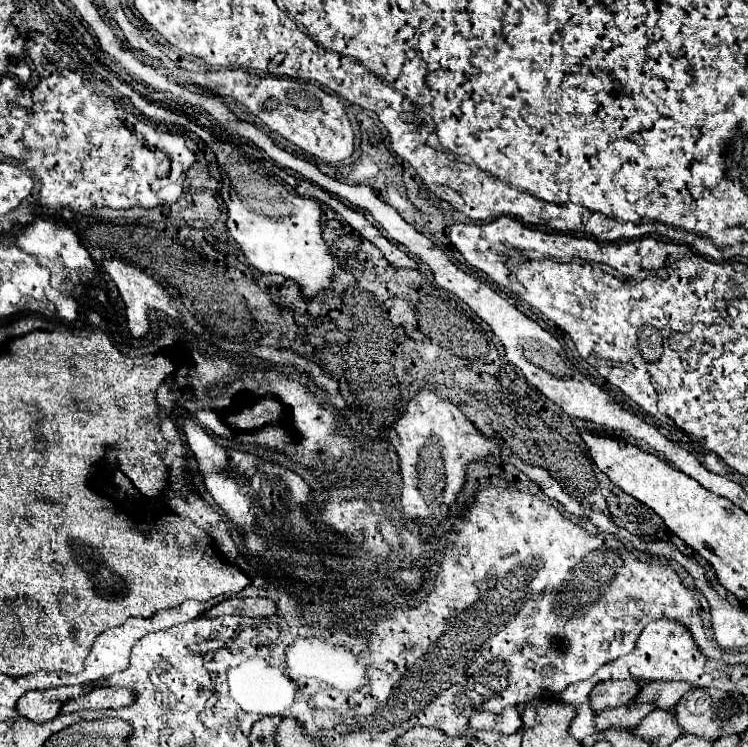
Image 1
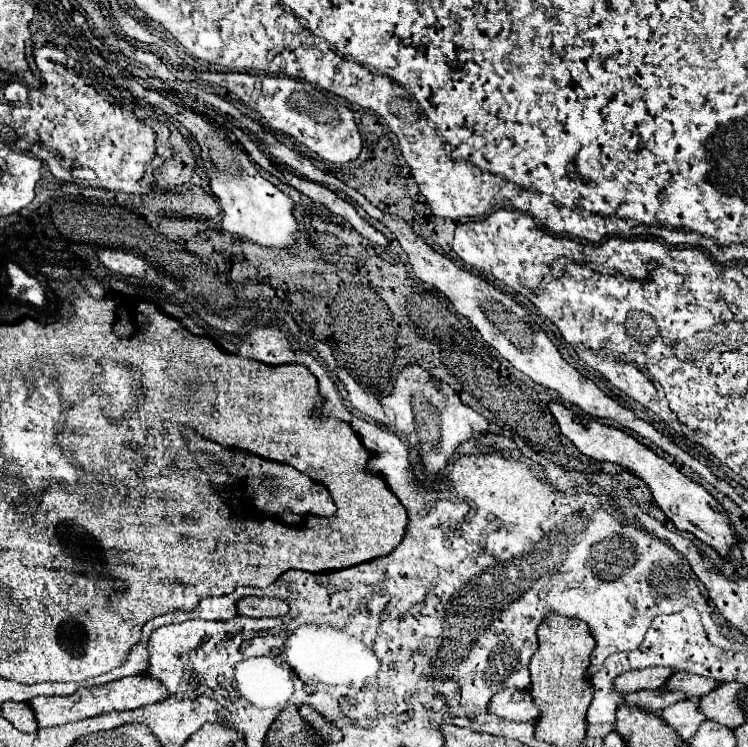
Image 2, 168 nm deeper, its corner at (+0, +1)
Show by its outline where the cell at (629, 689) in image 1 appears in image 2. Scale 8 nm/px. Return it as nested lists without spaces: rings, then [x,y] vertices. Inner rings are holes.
[[[672,668],[628,670],[616,678],[616,690],[624,694],[638,692],[638,690],[656,690],[656,688],[662,688],[672,674],[674,674]]]

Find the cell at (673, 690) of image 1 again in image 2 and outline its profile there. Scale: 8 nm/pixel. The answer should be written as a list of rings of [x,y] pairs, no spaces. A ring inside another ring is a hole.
[[[676,672],[666,688],[672,688],[672,690],[682,690],[686,692],[688,698],[698,698],[698,696],[704,696],[708,692],[712,692],[720,682],[718,680],[712,680],[712,678],[704,678],[704,676],[698,676],[698,674],[688,674],[688,672]]]

